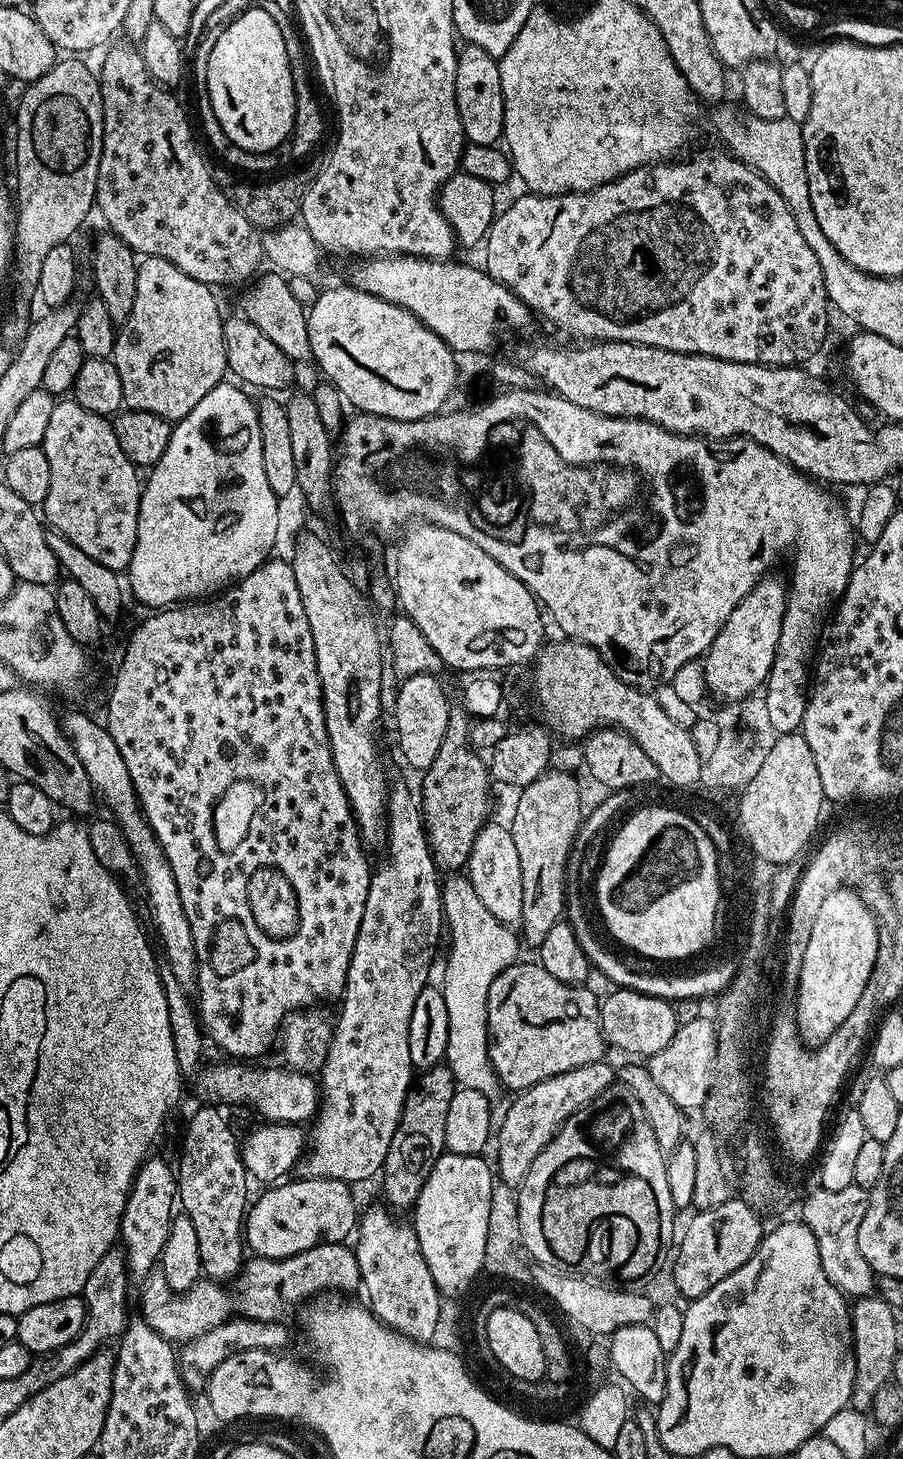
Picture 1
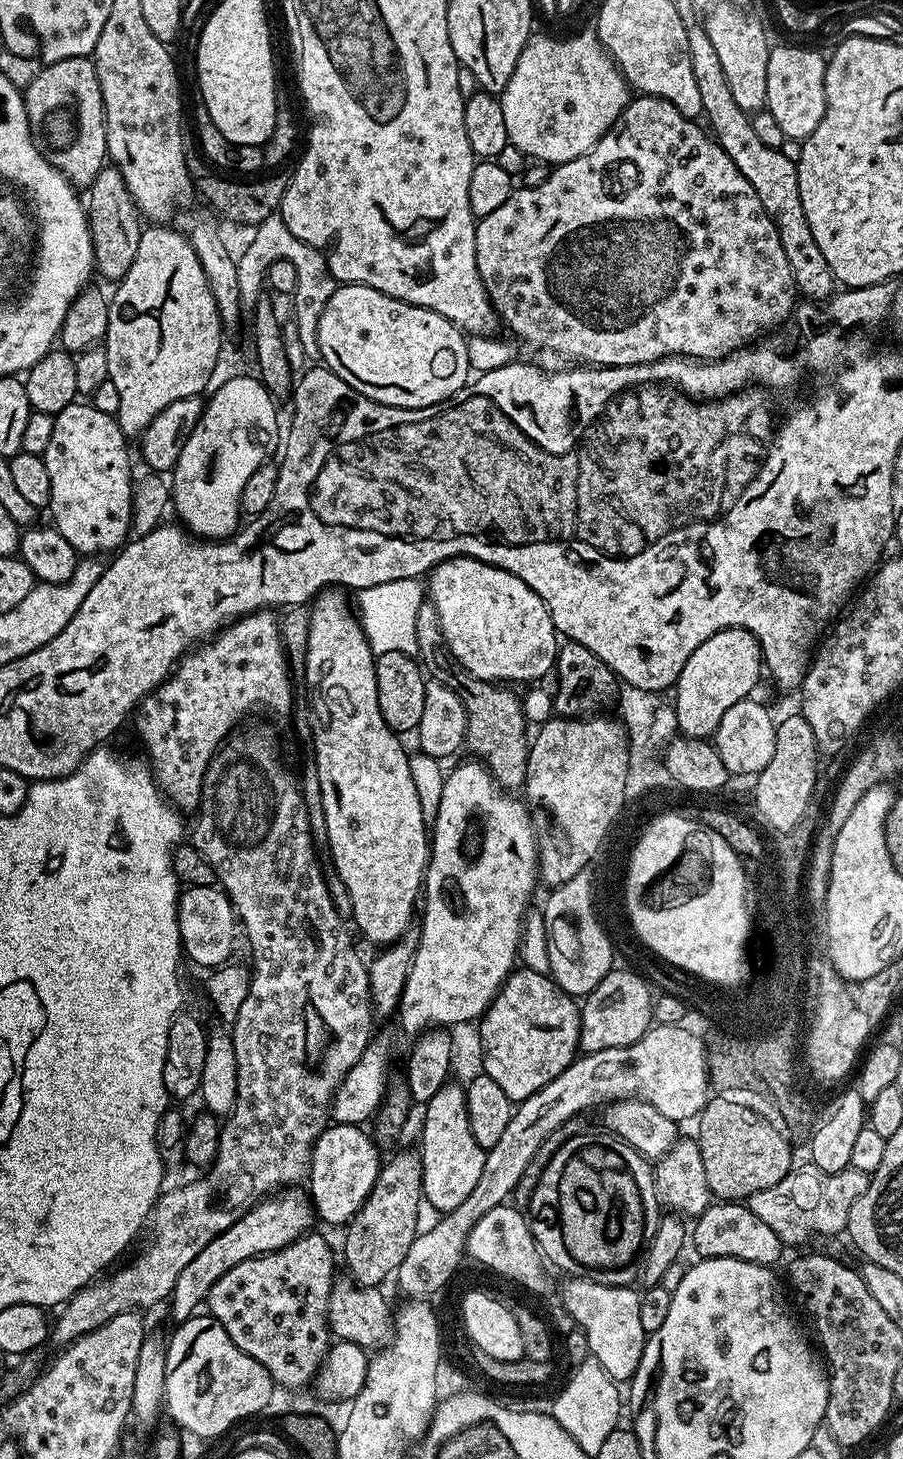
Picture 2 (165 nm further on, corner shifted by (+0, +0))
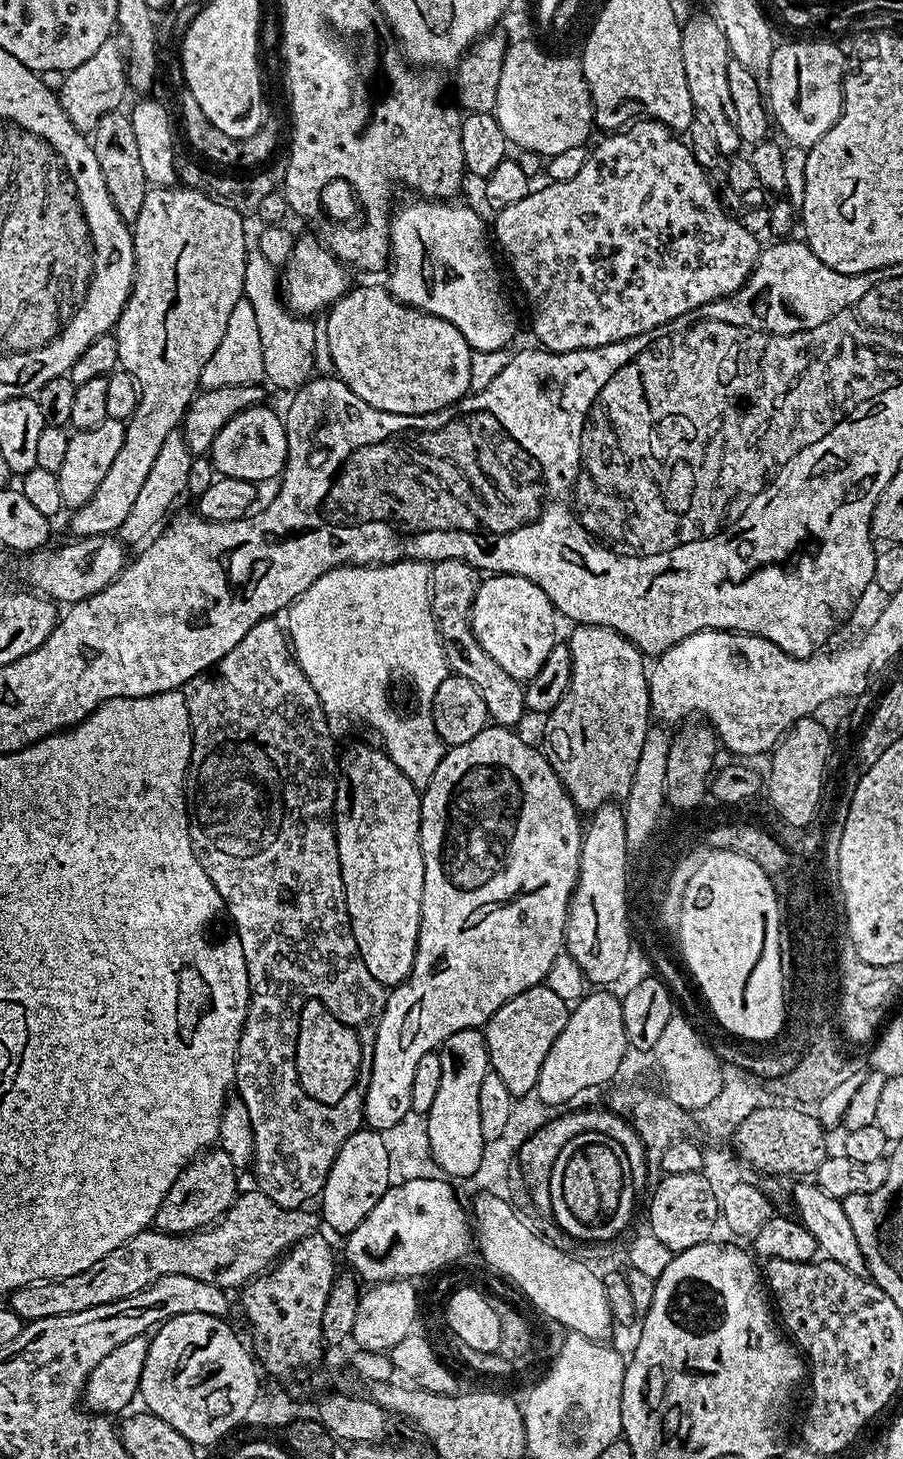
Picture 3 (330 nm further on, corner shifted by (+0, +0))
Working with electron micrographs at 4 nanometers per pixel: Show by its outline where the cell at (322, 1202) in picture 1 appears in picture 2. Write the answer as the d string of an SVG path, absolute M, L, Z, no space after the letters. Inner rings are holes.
M284 1190L279 1194L273 1194L260 1203L254 1205L249 1212L234 1226L227 1228L225 1232L219 1232L188 1265L183 1268L182 1274L178 1274L178 1282L174 1282L174 1290L170 1297L172 1304L172 1316L176 1322L189 1320L197 1315L196 1308L205 1303L218 1278L226 1274L238 1262L246 1262L251 1256L265 1256L268 1252L277 1252L279 1248L285 1248L290 1242L305 1235L313 1227L314 1208L309 1197L300 1193L300 1190Z

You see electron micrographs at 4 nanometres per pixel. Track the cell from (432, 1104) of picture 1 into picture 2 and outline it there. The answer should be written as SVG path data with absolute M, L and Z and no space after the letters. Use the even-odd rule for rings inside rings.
M412 1150L412 1152L400 1152L392 1161L385 1163L380 1169L378 1178L374 1182L374 1186L370 1190L370 1194L366 1198L366 1202L356 1211L356 1215L348 1221L346 1225L346 1231L348 1233L344 1236L344 1260L342 1256L342 1264L348 1267L347 1275L351 1277L353 1281L361 1288L375 1288L377 1286L383 1285L383 1280L393 1275L395 1273L397 1266L402 1262L402 1258L406 1258L407 1252L410 1251L410 1246L416 1241L418 1233L421 1231L422 1225L420 1225L420 1204L424 1200L424 1187L422 1186L422 1162L420 1161L419 1151Z

